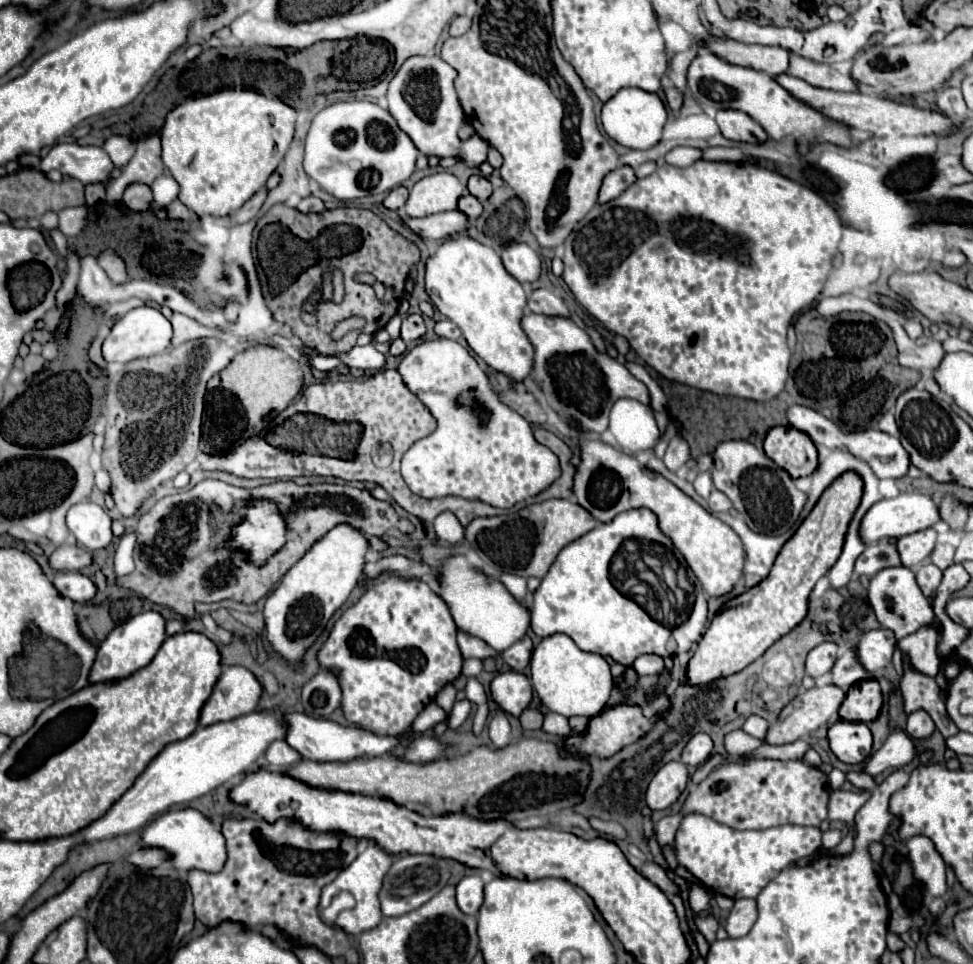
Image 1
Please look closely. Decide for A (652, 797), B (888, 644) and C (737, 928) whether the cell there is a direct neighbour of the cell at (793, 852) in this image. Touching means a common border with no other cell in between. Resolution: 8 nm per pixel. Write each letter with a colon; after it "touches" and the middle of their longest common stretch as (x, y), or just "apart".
A: apart
B: apart
C: touches (745, 897)

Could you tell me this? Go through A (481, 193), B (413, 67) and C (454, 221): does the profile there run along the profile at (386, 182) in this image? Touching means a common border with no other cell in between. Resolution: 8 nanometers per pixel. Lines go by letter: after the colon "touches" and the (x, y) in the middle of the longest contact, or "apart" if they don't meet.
A: apart
B: touches (402, 131)
C: apart

